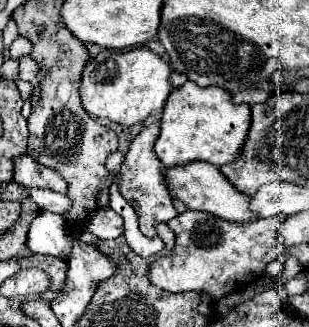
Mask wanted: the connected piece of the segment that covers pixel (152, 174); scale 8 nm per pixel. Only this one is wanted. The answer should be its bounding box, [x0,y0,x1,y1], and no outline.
[118,124,178,237]

